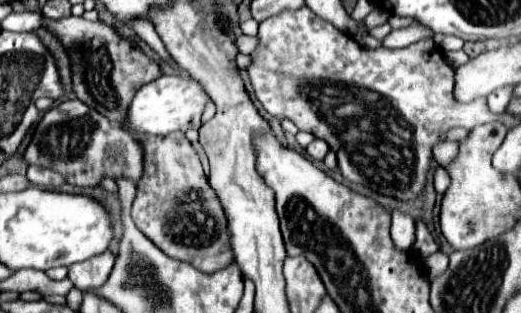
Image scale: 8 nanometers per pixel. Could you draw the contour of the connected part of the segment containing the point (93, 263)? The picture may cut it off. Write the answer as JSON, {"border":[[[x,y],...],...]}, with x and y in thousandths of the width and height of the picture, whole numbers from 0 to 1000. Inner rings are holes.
{"border":[[[200,802],[184,821],[173,821],[169,834],[154,834],[146,847],[138,847],[134,866],[131,866],[131,891],[154,930],[192,917],[207,891],[207,879],[215,866],[215,847],[219,847],[219,808]]]}

